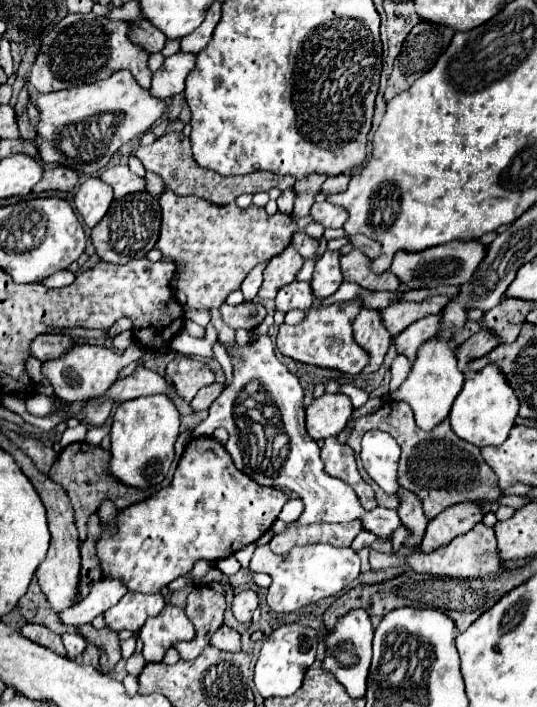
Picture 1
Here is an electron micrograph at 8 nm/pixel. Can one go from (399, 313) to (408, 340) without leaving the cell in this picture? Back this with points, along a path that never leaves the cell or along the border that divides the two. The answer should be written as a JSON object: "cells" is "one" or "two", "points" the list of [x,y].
{"cells":"two","points":[[394,338],[401,331],[408,328],[410,324],[426,318],[426,316],[441,313]]}

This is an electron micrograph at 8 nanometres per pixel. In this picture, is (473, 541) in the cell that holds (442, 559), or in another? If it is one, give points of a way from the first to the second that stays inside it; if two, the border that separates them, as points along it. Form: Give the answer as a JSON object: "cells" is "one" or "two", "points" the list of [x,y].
{"cells":"one","points":[[457,555]]}

